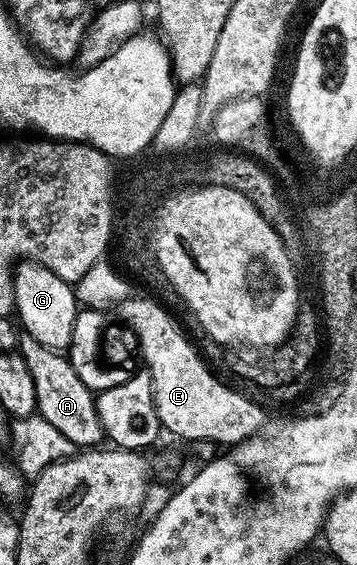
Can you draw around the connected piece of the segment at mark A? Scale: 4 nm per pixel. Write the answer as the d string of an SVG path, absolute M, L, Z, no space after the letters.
M19 334L18 351L24 357L24 365L28 365L28 373L32 373L32 382L36 385L37 414L41 415L48 425L60 429L68 441L74 443L78 449L94 449L103 442L102 426L98 416L98 404L95 392L80 381L76 369L72 369L69 358L63 352L48 349L46 345L40 345L30 335Z

